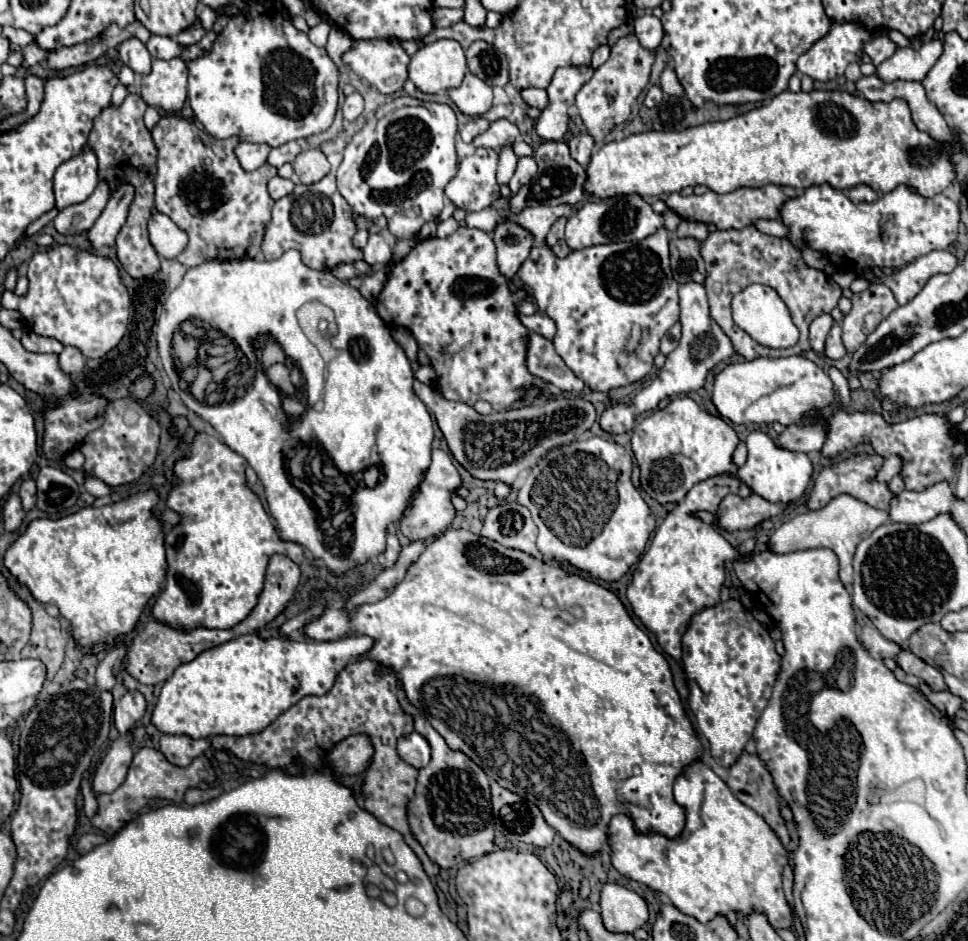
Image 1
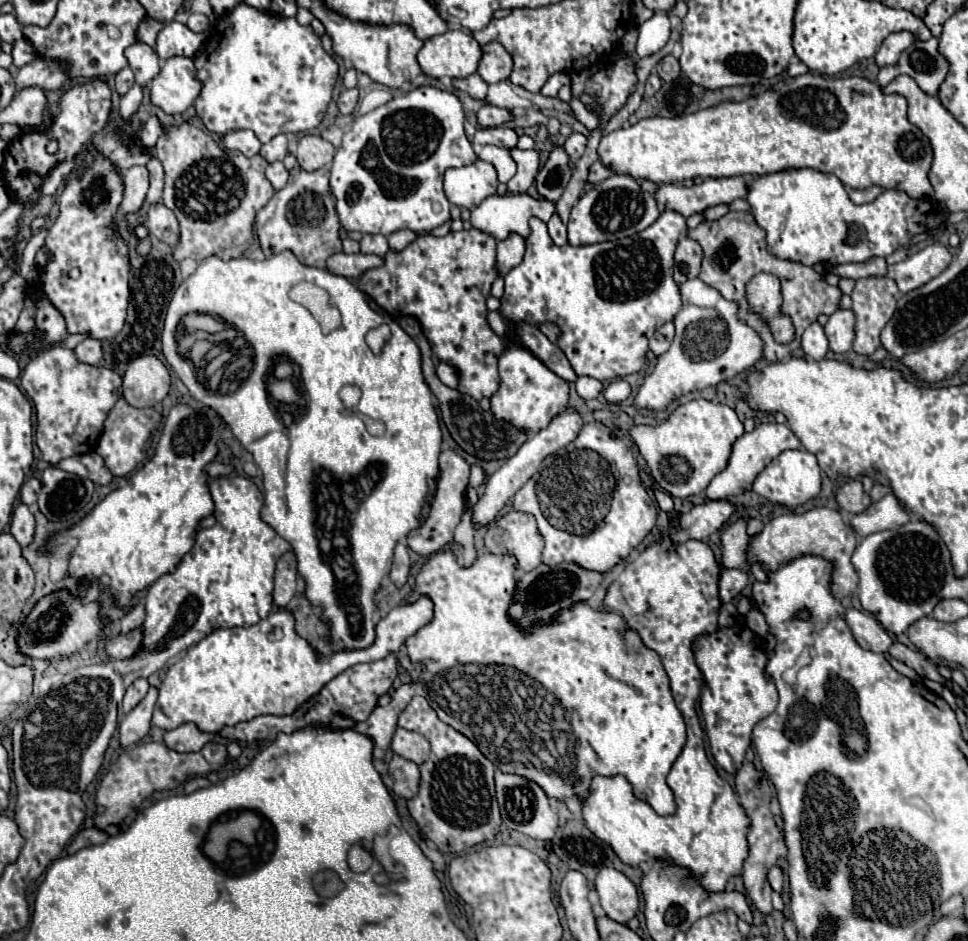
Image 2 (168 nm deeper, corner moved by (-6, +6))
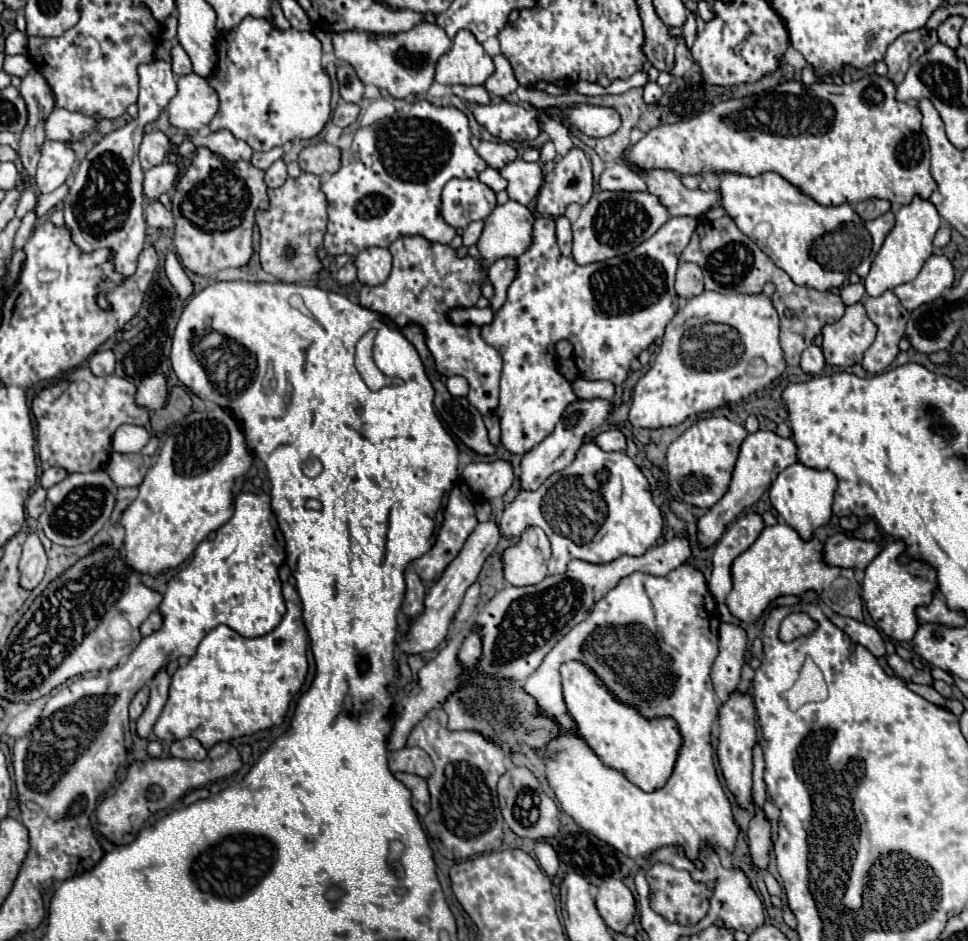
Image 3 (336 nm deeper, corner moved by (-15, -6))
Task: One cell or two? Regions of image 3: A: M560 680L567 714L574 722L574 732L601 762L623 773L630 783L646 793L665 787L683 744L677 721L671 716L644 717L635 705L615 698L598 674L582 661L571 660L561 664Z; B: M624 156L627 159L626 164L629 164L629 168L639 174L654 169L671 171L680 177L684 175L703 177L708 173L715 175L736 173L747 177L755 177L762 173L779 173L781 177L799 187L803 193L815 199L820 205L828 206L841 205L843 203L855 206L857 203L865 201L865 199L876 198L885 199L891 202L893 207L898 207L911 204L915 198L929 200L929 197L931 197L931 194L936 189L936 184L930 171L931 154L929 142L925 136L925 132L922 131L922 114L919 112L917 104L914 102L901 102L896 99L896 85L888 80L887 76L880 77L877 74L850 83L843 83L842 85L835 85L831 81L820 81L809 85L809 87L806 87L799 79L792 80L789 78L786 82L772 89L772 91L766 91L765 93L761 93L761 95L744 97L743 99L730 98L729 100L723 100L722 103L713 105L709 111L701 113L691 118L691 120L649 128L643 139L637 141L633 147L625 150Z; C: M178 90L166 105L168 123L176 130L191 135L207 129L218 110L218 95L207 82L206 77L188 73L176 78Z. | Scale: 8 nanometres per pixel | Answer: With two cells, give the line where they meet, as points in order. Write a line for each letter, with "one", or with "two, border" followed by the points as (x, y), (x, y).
A: one
B: one
C: one

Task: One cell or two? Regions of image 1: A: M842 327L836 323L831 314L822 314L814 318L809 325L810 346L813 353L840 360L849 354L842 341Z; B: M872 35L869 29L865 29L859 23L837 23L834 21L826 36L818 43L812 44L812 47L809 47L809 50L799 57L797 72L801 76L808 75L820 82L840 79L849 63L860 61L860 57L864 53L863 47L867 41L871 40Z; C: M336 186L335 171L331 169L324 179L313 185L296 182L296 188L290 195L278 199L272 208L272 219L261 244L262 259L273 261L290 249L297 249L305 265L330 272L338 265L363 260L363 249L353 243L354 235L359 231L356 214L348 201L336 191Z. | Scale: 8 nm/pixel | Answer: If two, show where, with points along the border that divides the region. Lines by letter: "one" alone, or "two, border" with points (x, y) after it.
A: two, border (834, 321), (825, 338), (823, 354)
B: one
C: one

